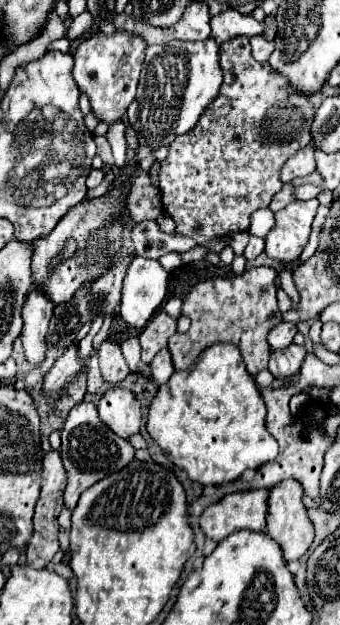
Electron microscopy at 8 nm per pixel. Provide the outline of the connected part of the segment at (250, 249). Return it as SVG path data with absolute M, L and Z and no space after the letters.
M250 236L250 242L244 250L244 258L246 260L254 260L256 256L260 256L264 252L264 238L256 238L256 236Z

